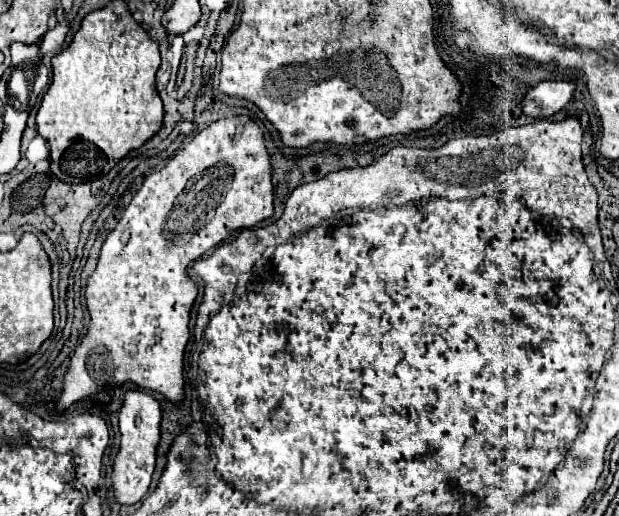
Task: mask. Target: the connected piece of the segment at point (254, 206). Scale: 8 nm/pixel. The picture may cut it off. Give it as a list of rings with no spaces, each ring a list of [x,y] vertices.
[[[239,114],[209,124],[187,140],[161,170],[151,172],[143,180],[143,186],[125,208],[119,224],[107,236],[97,270],[87,282],[85,300],[91,324],[87,336],[71,358],[57,408],[63,410],[85,396],[95,394],[103,386],[113,388],[123,382],[157,390],[173,402],[183,398],[183,352],[189,340],[189,312],[197,298],[197,286],[187,278],[187,266],[229,238],[233,230],[255,226],[273,216],[271,174],[273,164],[265,134],[257,122]]]

